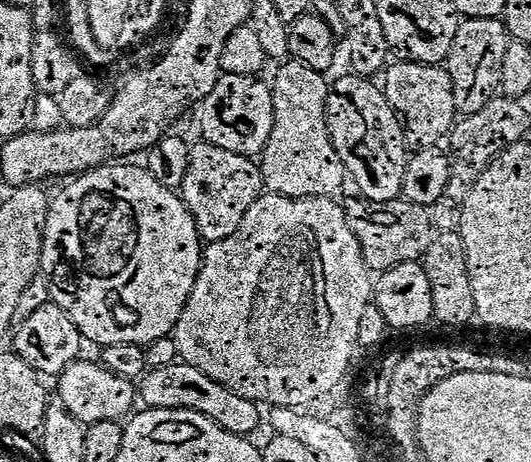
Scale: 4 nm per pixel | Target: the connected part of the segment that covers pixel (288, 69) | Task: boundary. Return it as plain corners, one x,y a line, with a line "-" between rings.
291,58
280,63
273,79
273,134
269,134
269,142
265,146
261,157
263,182
268,193
276,196
292,196
305,198
306,196
331,196
342,186
343,180
348,179
347,167
335,150
331,141
329,126
327,125
327,94
329,80
324,73
311,69
302,61

